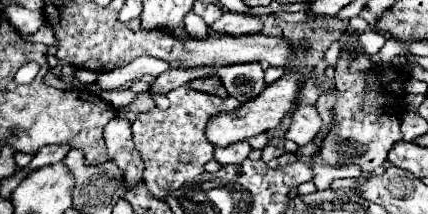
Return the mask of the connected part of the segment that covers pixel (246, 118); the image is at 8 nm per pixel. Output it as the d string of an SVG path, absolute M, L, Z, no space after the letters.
M297 72L295 74L285 74L277 82L269 84L255 100L243 102L233 112L219 112L219 114L211 116L209 122L207 122L207 128L205 128L207 140L213 146L223 146L225 148L227 144L233 144L233 142L239 142L239 140L247 140L247 138L251 138L255 134L261 134L261 132L267 132L267 130L275 128L281 122L281 118L289 110L293 110L299 88L301 88L301 74L297 74Z

